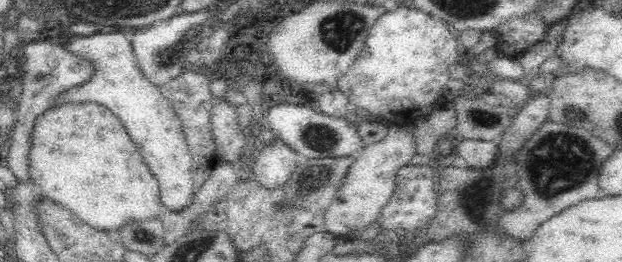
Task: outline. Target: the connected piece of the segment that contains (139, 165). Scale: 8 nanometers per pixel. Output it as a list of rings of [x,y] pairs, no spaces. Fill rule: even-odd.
[[[66,102],[44,110],[35,119],[28,152],[28,174],[37,184],[42,197],[67,208],[96,230],[118,231],[132,220],[162,217],[164,210],[160,203],[158,181],[112,111],[97,102]]]

